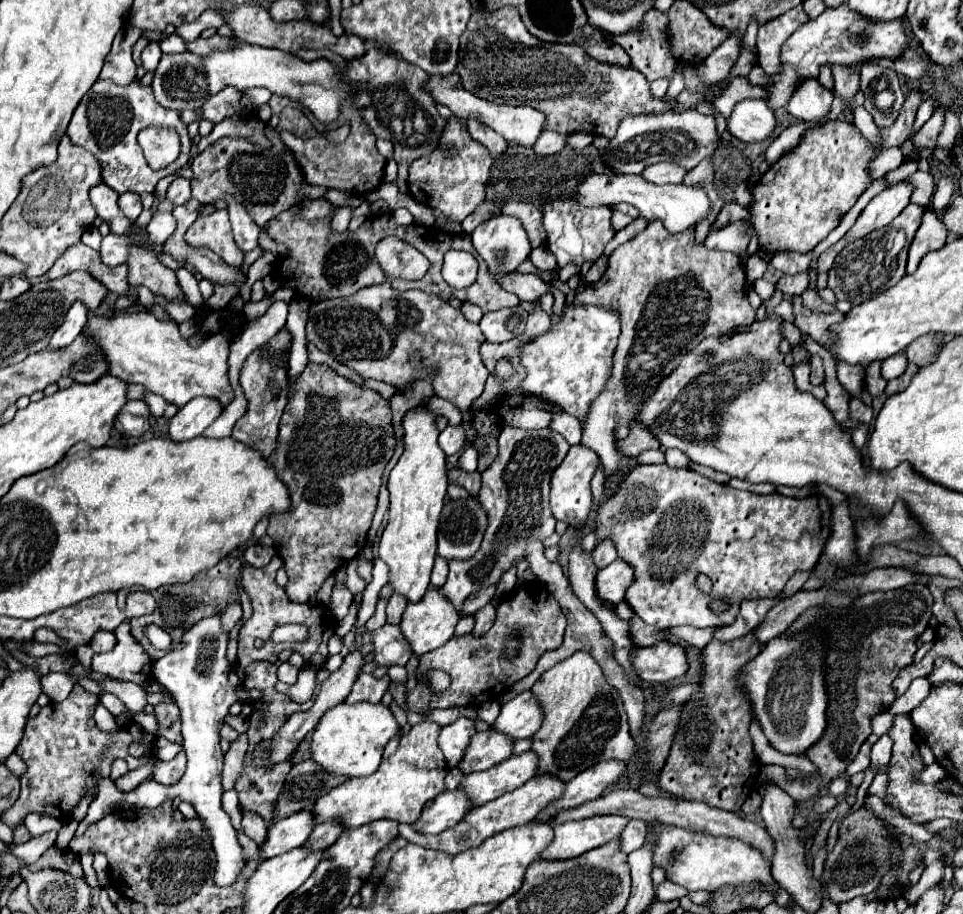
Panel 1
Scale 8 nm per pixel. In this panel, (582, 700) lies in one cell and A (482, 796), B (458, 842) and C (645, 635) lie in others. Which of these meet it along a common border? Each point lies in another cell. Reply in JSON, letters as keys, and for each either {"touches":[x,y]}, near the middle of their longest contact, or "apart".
{"A":{"touches":[536,760]},"B":{"touches":[553,774]},"C":"apart"}

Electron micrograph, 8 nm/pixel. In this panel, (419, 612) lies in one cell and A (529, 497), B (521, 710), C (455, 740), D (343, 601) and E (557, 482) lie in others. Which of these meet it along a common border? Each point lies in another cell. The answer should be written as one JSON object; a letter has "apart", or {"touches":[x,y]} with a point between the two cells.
{"A":{"touches":[448,600]},"B":"apart","C":"apart","D":"apart","E":"apart"}

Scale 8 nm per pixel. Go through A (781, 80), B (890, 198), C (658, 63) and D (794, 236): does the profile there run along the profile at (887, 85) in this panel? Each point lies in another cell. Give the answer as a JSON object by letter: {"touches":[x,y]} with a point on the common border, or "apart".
{"A":{"touches":[865,62]},"B":"apart","C":"apart","D":{"touches":[896,116]}}

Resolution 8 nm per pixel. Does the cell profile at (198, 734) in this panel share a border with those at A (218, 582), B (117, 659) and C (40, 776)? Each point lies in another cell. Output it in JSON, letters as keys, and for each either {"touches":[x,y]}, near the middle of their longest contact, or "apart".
{"A":{"touches":[193,625]},"B":{"touches":[151,669]},"C":{"touches":[180,778]}}

